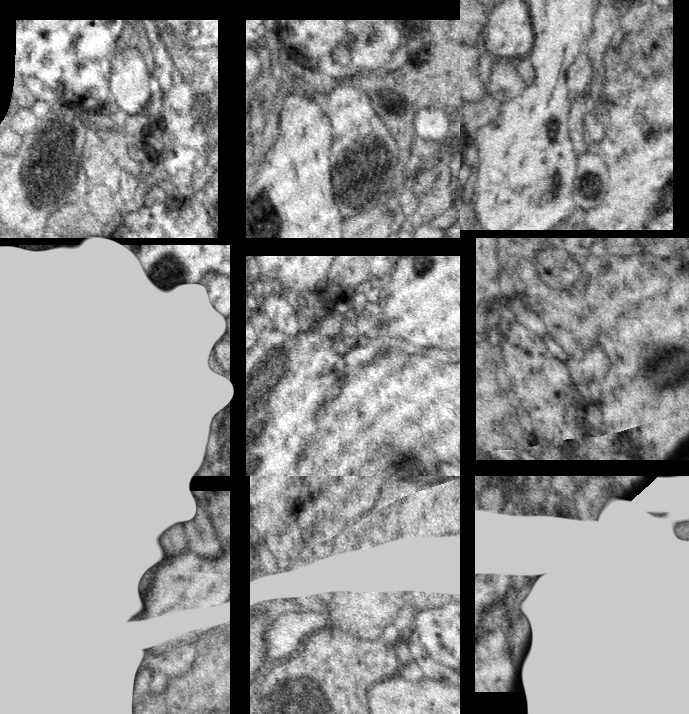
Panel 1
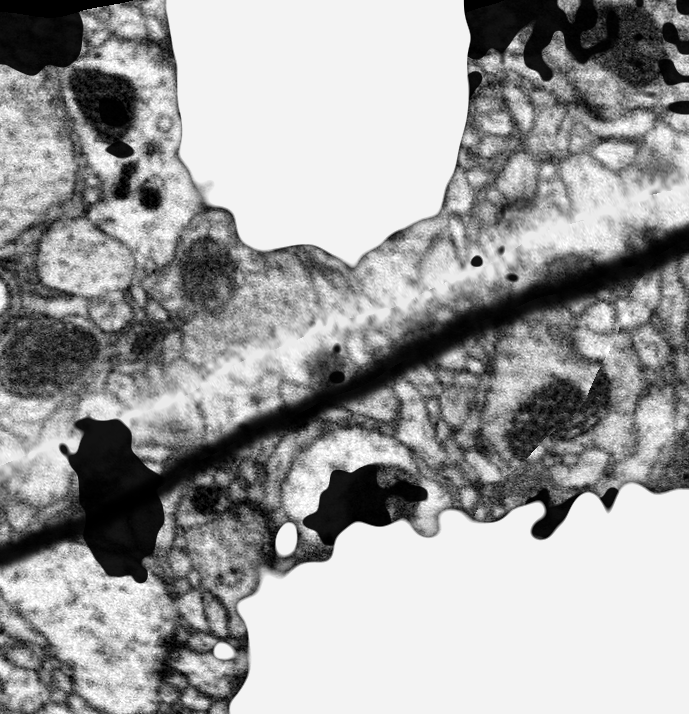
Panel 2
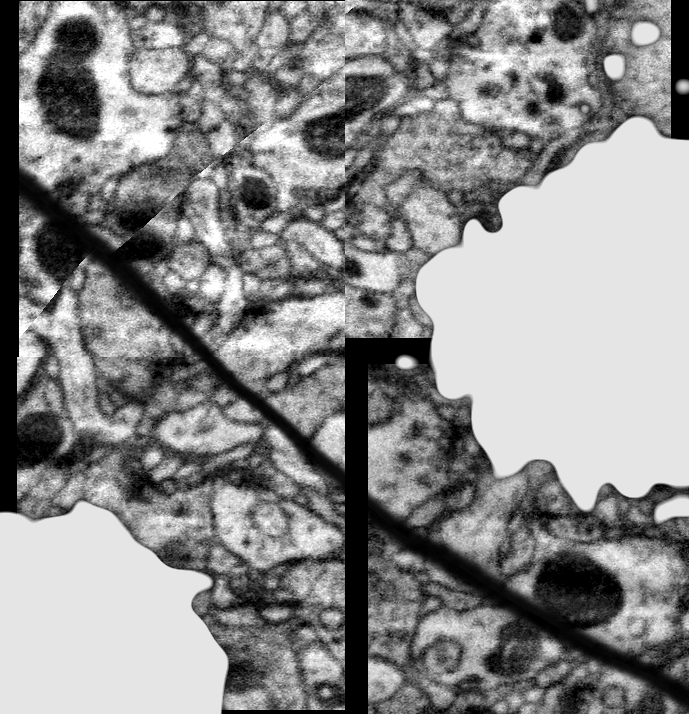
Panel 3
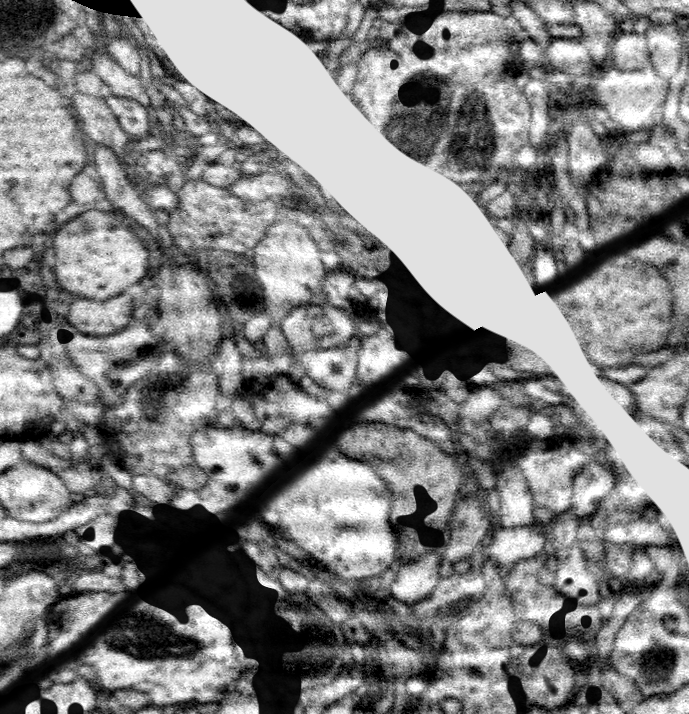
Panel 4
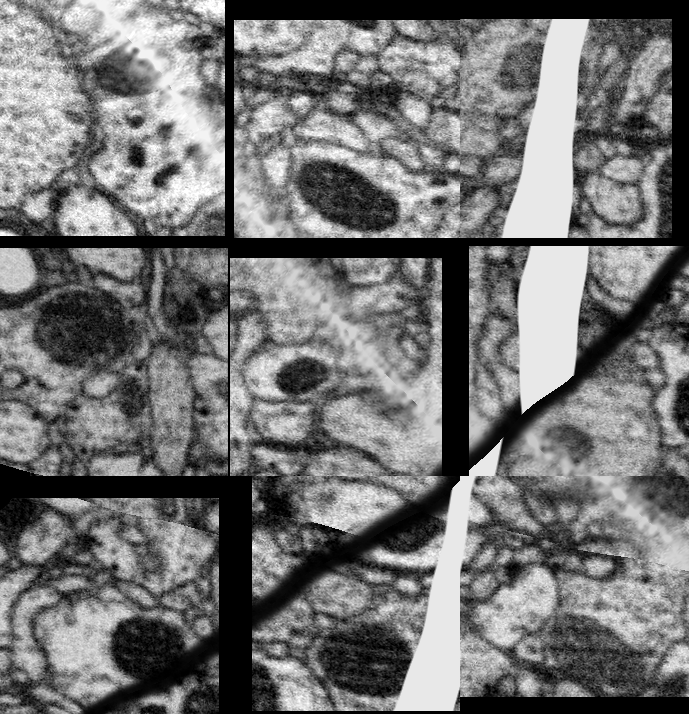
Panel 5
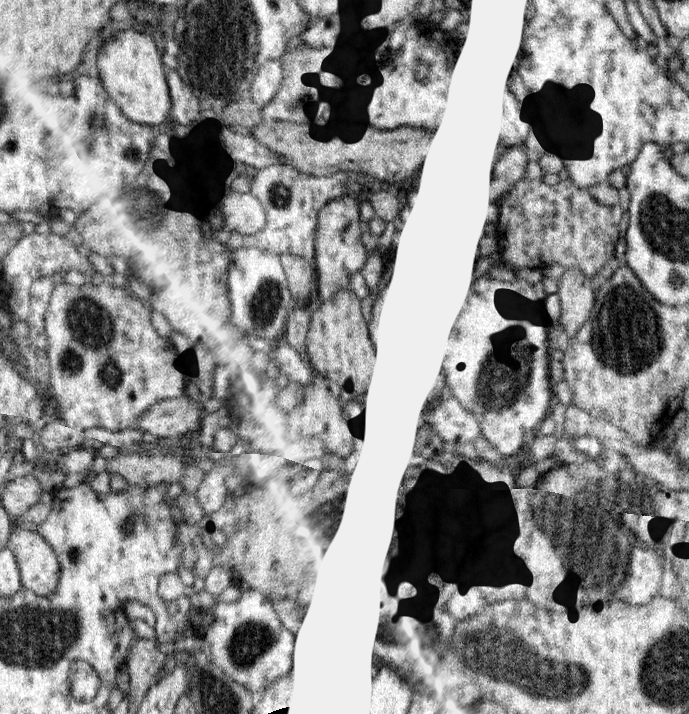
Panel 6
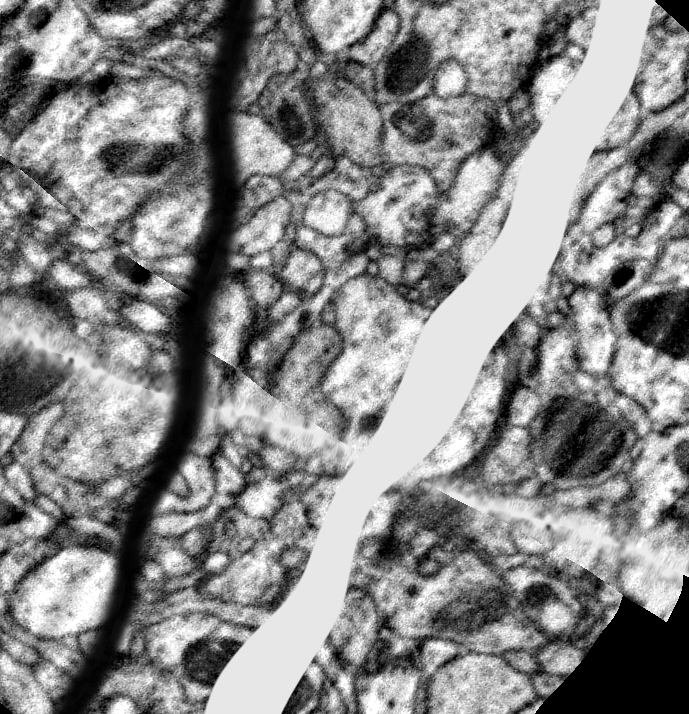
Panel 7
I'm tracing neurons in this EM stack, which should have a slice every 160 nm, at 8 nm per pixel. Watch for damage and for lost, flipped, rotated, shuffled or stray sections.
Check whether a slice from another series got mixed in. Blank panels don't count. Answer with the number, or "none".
1

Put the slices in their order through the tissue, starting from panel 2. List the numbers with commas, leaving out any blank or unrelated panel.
2, 6, 5, 3, 7, 4

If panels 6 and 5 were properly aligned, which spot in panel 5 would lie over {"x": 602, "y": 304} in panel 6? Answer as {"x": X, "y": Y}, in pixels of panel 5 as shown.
{"x": 338, "y": 626}

